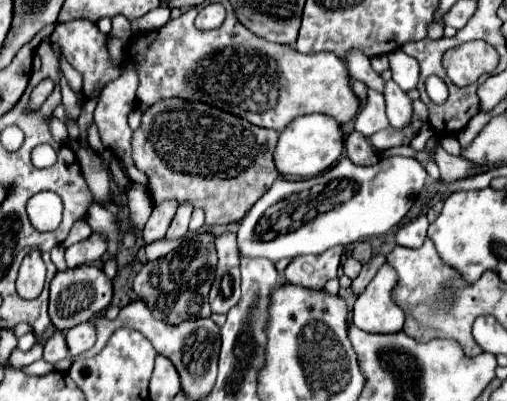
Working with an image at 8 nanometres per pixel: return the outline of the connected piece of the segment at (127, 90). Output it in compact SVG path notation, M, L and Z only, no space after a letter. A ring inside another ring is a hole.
M124 65L122 69L122 75L108 83L102 93L100 93L100 99L98 99L98 105L96 105L96 111L94 111L94 123L98 127L98 133L100 133L100 139L104 143L106 149L110 149L116 157L122 159L122 163L126 165L128 169L128 175L134 183L140 183L146 187L148 179L144 177L144 173L140 173L136 169L136 165L132 163L132 147L130 147L130 139L132 139L132 129L128 127L128 115L134 109L136 102L136 87L138 87L138 75L136 71L130 67L130 65Z

